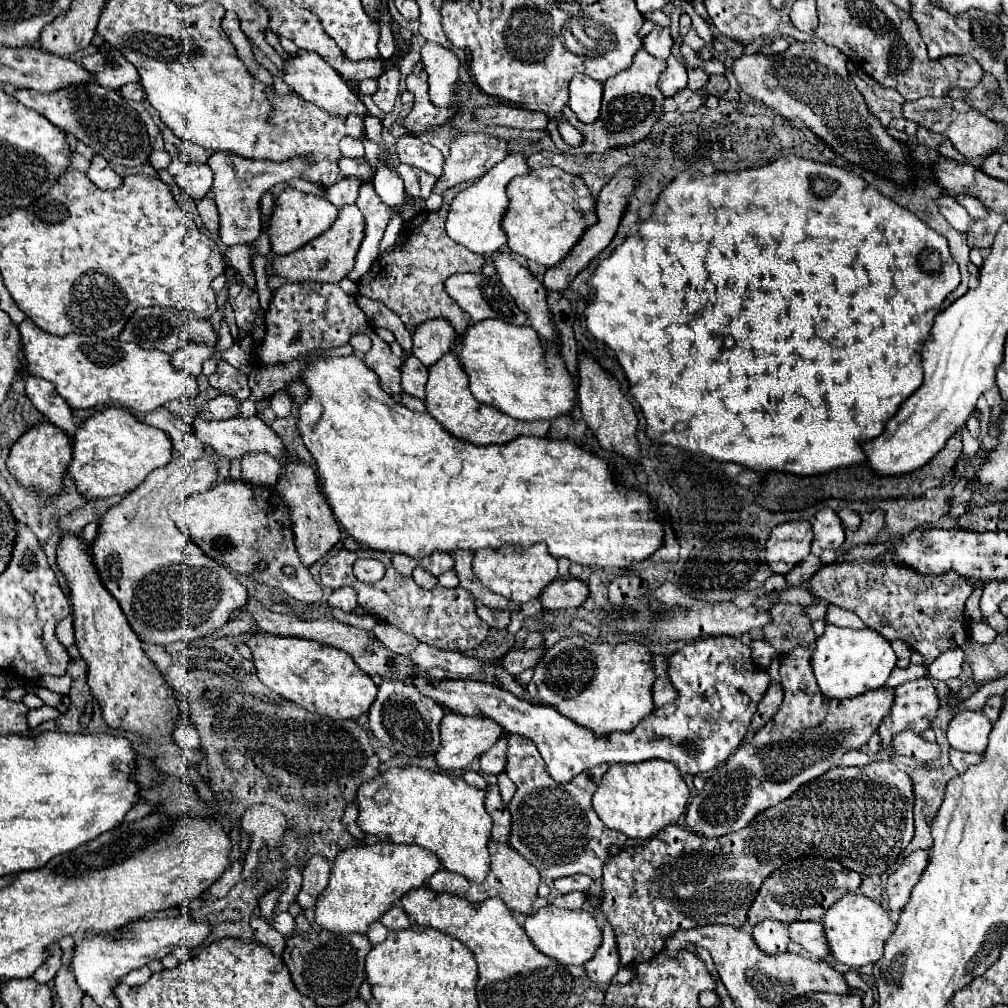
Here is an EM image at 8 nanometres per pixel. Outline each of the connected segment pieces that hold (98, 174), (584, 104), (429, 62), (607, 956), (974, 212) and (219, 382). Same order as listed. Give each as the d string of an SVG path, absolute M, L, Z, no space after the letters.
M99 154L93 156L91 166L89 166L89 170L87 170L87 176L89 176L89 180L91 180L95 186L99 186L101 190L107 190L107 188L113 190L113 188L117 188L119 182L121 182L121 176L117 176L117 174L111 170L109 162L107 162L103 156L99 156Z
M575 74L573 80L569 82L569 108L577 114L581 122L593 122L599 116L601 108L601 82L585 76L585 74Z
M425 42L421 48L421 62L429 74L431 100L437 102L437 106L447 106L459 78L461 60L453 50L435 42Z
M597 912L595 918L597 918L597 924L605 924L601 930L603 940L601 940L601 946L597 948L595 956L585 962L585 972L595 986L603 986L617 974L619 954L615 954L615 936L613 936L611 926L607 926L605 916L601 912Z
M955 196L957 198L957 202L959 204L963 204L963 208L971 214L971 218L975 218L975 220L983 220L983 218L987 218L987 214L989 214L989 210L977 200L977 198L971 198L971 196Z
M219 360L217 364L217 372L209 376L209 384L225 394L235 396L237 400L247 400L251 390L247 386L247 374L239 372L237 368L233 368L231 364L227 364L225 360Z

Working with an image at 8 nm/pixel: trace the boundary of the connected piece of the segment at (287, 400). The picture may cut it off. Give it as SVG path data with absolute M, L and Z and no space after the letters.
M285 389L278 390L270 401L270 407L275 412L277 418L285 418L291 413L293 398L285 392Z

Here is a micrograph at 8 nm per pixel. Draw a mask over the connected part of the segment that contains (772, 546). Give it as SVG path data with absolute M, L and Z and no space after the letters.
M809 520L783 522L771 530L767 540L767 564L775 574L787 574L805 556L809 556L809 546L813 538Z

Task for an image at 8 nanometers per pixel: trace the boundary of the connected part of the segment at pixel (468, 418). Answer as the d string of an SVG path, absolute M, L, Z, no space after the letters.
M455 354L443 356L439 362L429 366L429 382L427 382L427 396L425 396L425 406L427 412L455 438L461 438L463 442L471 444L505 444L511 442L517 436L535 436L535 438L545 438L549 430L547 420L535 420L535 422L525 422L511 418L503 412L499 412L493 406L481 404L473 398L469 392L469 380L467 374L463 372L461 364L457 362Z

